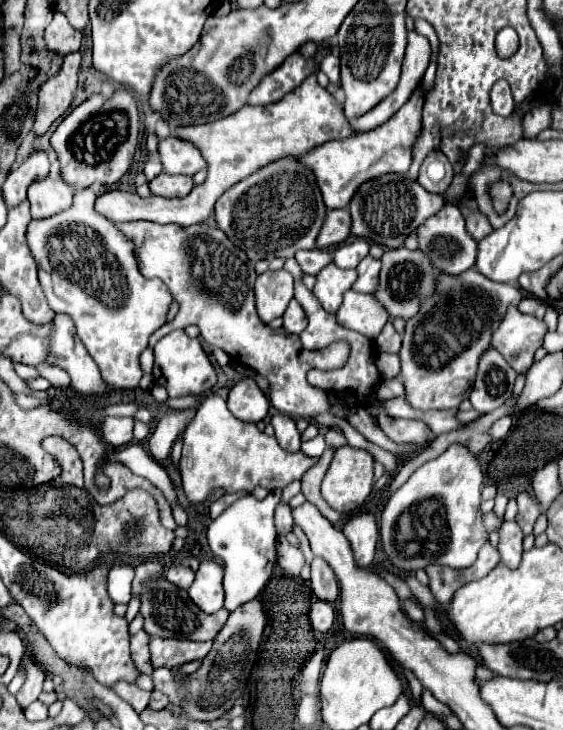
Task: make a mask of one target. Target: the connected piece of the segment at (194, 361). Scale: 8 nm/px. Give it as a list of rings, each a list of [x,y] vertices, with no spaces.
[[[174,330],[164,338],[160,338],[158,344],[154,346],[154,354],[156,354],[156,370],[158,370],[156,376],[164,380],[164,388],[168,390],[170,398],[200,394],[210,390],[216,384],[214,366],[210,364],[206,352],[202,350],[200,340],[188,338],[184,330]]]

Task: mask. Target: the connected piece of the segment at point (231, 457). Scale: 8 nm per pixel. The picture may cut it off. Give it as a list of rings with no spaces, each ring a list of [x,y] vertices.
[[[208,396],[196,410],[196,416],[184,430],[184,448],[180,458],[182,486],[190,502],[198,504],[210,496],[210,492],[222,488],[226,494],[248,490],[256,486],[266,490],[284,488],[292,480],[300,480],[318,458],[308,458],[302,452],[286,452],[278,446],[276,438],[266,436],[256,424],[242,422],[228,412],[226,400],[220,396]]]

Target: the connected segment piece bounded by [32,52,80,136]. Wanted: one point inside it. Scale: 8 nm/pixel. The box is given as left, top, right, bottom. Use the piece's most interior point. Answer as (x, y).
(55, 97)

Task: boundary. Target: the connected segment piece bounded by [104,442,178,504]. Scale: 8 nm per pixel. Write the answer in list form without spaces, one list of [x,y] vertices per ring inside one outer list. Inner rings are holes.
[[[132,442],[128,446],[124,446],[122,450],[108,450],[108,456],[104,460],[110,460],[110,462],[122,462],[126,464],[134,474],[150,480],[156,488],[162,490],[164,498],[170,502],[170,504],[178,504],[178,498],[176,498],[176,492],[174,492],[174,486],[170,482],[170,476],[166,472],[166,468],[154,460],[154,456],[144,450],[144,446],[140,446],[138,442]]]

